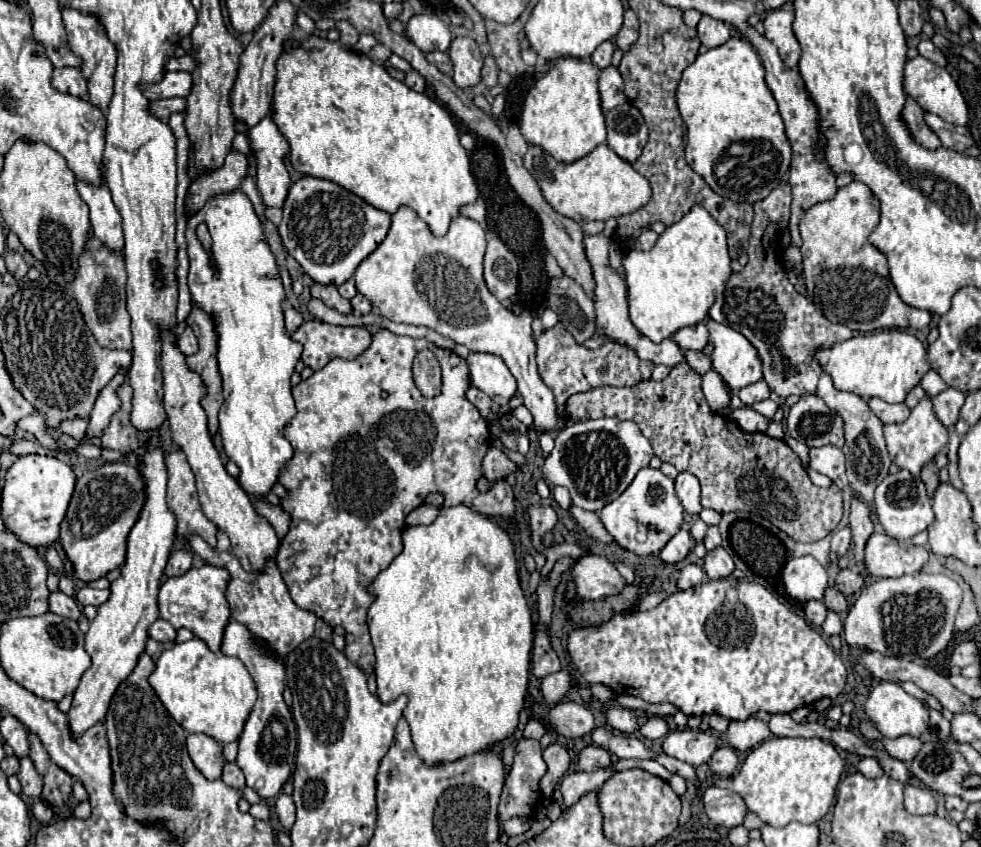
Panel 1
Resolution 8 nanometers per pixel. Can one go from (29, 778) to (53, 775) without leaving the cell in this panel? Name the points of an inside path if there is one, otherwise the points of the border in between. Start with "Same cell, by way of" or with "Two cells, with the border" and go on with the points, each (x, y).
Two cells, with the border (28, 755), (32, 759), (32, 762), (34, 763), (36, 770), (40, 773), (40, 776), (42, 776), (44, 781), (43, 792), (41, 793), (40, 798)

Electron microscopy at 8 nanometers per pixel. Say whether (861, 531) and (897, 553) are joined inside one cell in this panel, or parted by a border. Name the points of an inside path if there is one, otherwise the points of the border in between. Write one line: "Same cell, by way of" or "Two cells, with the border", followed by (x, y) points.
Two cells, with the border (862, 567), (864, 561), (866, 542), (868, 541), (868, 538), (870, 538), (870, 536), (873, 534), (873, 531), (875, 531), (877, 527)

